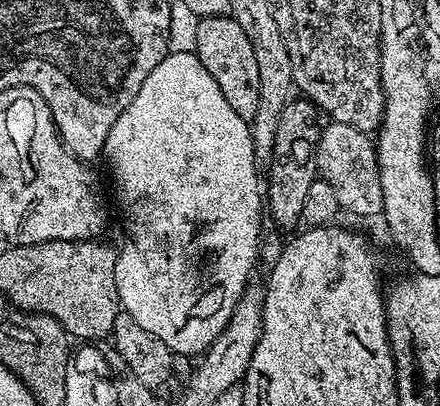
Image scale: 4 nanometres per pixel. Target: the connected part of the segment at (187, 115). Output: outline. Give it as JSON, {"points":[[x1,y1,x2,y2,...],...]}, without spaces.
{"points":[[168,51,167,56,157,66,153,66,153,74,145,78,141,90,137,90,137,98,125,106,121,118,113,122,113,130,109,130,109,138,105,138,102,159,107,160,111,167,111,180,115,183,115,196,123,207,123,220,127,223,127,237,123,240,123,249,118,249,115,258,115,277,117,278,117,294,122,311,137,322,149,334,161,338,165,346,176,357,202,354,211,347,221,330,229,322,241,294,249,287,247,280,251,276,251,267,259,256,259,235,262,234,263,220,265,216,265,196,261,191,261,172,258,172,255,151,253,150,253,138,251,126,248,121,236,114,229,102,225,102,225,94,221,94,221,86,213,82,213,77,205,66,201,66,199,57,194,52]]}

